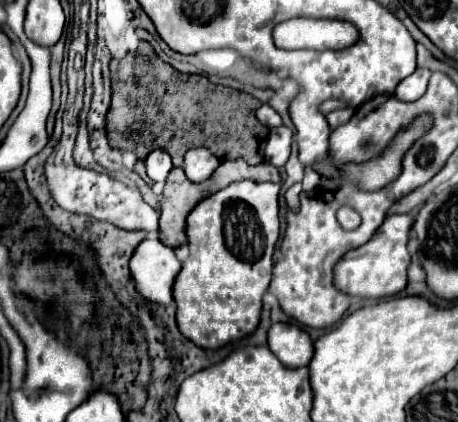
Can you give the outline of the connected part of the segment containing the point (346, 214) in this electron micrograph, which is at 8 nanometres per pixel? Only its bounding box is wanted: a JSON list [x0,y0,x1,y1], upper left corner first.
[337,205,361,229]

